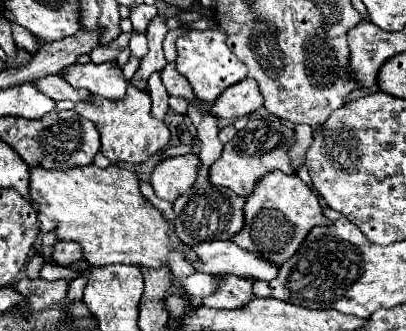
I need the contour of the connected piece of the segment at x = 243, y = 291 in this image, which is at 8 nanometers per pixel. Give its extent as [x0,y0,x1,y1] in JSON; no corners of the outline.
[203,276,255,310]

